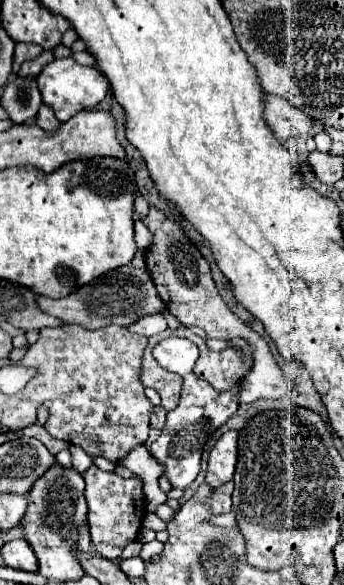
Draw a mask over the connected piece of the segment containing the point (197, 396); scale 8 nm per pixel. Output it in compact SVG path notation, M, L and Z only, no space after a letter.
M193 373L185 377L179 405L173 411L167 413L167 421L165 421L165 427L163 427L161 435L149 447L151 457L157 459L157 463L165 467L163 469L163 477L167 477L173 487L185 489L199 475L201 453L203 453L203 447L205 447L209 435L215 429L219 429L237 411L237 407L239 407L241 383L243 383L243 379L239 379L227 391L215 391L207 381L197 379Z

